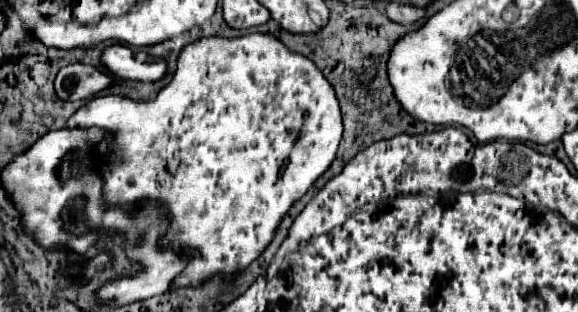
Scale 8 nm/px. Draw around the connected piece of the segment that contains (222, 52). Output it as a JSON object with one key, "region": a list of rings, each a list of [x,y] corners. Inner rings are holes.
{"region":[[[260,33],[238,37],[238,39],[222,39],[222,37],[200,39],[200,41],[188,45],[180,53],[178,69],[176,69],[176,73],[172,77],[172,83],[168,87],[164,87],[154,101],[132,101],[132,99],[118,97],[118,95],[98,97],[98,99],[92,99],[90,103],[86,103],[82,109],[78,109],[70,117],[68,127],[82,127],[82,129],[104,127],[104,129],[112,131],[114,135],[113,142],[109,144],[104,140],[99,142],[98,147],[96,147],[98,159],[102,161],[98,171],[102,173],[102,177],[106,181],[104,197],[106,197],[106,201],[110,205],[124,205],[128,209],[134,203],[138,203],[140,199],[158,199],[158,201],[162,201],[164,207],[174,215],[172,227],[170,227],[168,235],[162,239],[162,245],[172,245],[178,251],[184,249],[184,247],[196,247],[200,251],[200,257],[192,259],[188,263],[188,267],[172,281],[170,287],[184,287],[184,285],[190,285],[194,281],[210,279],[214,275],[232,277],[236,273],[236,269],[248,267],[270,245],[270,241],[274,237],[274,231],[276,231],[282,215],[290,209],[290,205],[294,201],[298,201],[308,191],[308,187],[330,167],[330,163],[336,157],[338,143],[342,139],[342,117],[340,117],[340,107],[338,107],[338,99],[334,95],[332,85],[324,79],[324,75],[316,69],[316,65],[308,57],[292,53],[276,37],[260,35]],[[138,189],[142,191],[142,195],[134,195]]]}

